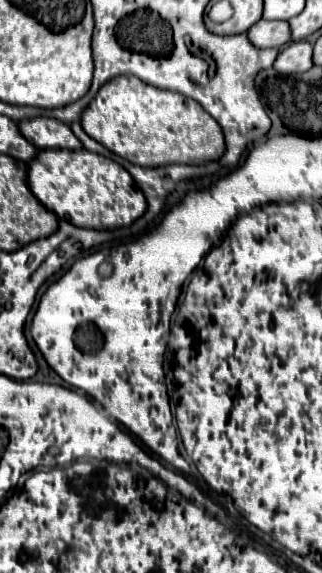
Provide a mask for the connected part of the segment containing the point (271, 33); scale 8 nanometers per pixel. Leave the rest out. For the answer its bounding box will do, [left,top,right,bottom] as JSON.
[247,20,291,48]

